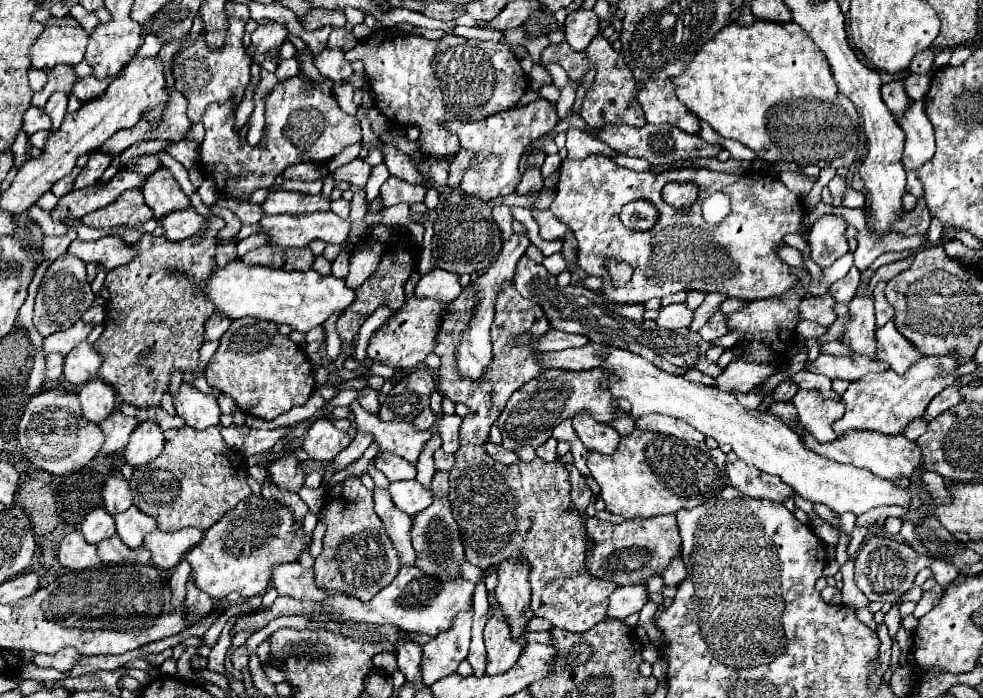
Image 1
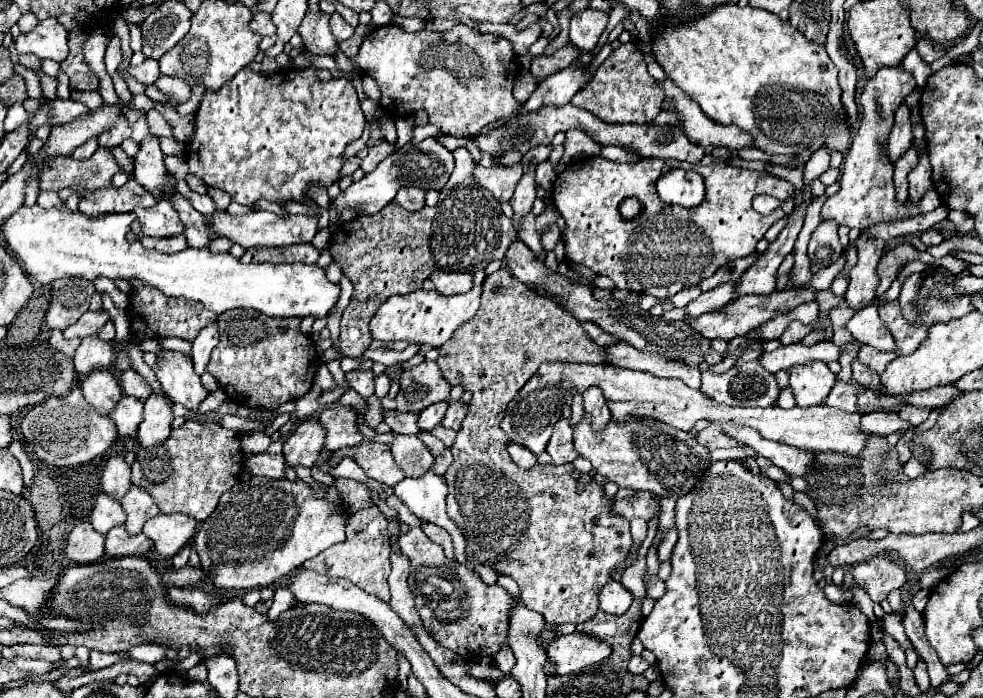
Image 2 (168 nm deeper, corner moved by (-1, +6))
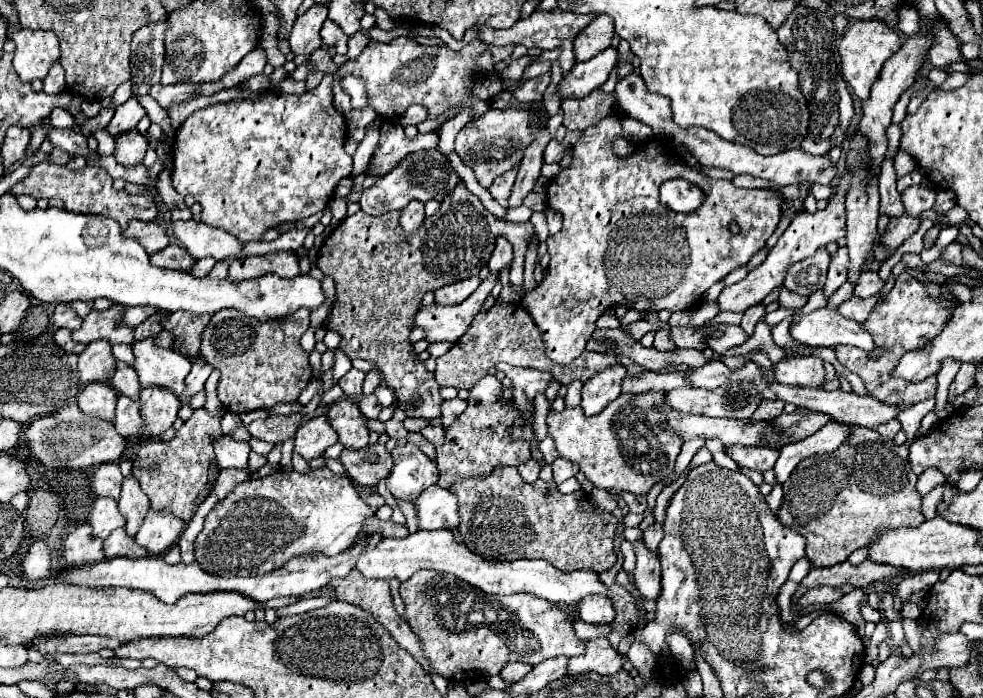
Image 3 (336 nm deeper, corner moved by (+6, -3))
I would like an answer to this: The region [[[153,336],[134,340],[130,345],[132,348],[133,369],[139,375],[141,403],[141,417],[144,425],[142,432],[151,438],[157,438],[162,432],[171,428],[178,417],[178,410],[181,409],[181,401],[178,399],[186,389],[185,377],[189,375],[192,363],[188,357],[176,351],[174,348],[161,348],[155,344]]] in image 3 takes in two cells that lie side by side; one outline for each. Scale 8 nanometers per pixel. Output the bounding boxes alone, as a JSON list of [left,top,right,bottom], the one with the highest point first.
[[132,336,192,397],[140,386,182,438]]

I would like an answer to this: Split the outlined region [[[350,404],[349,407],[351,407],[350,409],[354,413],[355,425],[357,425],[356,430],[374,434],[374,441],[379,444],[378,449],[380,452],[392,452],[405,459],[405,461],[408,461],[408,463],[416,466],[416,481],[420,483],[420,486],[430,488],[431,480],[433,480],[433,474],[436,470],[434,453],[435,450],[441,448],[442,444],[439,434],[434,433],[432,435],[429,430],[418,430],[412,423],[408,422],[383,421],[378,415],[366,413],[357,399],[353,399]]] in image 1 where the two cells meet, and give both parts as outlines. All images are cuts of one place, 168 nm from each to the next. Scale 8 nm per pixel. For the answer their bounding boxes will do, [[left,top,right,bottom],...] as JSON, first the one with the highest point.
[[350,399,432,466],[416,433,441,487]]

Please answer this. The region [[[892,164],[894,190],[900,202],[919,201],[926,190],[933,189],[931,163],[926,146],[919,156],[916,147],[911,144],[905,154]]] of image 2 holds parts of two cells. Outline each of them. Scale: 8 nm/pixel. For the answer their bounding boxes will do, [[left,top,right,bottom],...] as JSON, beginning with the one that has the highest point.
[[893,145,918,202],[908,147,933,202]]

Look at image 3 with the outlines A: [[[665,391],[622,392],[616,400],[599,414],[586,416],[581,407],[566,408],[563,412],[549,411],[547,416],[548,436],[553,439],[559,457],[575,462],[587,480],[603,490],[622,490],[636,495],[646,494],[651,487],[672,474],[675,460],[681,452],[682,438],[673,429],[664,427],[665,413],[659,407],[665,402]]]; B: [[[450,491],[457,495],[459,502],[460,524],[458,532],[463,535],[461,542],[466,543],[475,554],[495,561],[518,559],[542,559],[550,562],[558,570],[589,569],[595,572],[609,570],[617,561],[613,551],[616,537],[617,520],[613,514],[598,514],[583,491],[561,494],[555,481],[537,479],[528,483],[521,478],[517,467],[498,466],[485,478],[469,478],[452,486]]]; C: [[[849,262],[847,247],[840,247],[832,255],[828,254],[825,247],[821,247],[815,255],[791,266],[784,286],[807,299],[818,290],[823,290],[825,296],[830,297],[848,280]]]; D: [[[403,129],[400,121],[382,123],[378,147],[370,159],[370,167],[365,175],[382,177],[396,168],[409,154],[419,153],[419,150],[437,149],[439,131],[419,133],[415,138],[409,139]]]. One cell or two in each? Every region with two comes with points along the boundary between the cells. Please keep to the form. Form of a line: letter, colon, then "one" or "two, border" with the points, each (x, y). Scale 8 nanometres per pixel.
A: one
B: one
C: two, border (831, 255), (827, 272), (822, 289)
D: one

